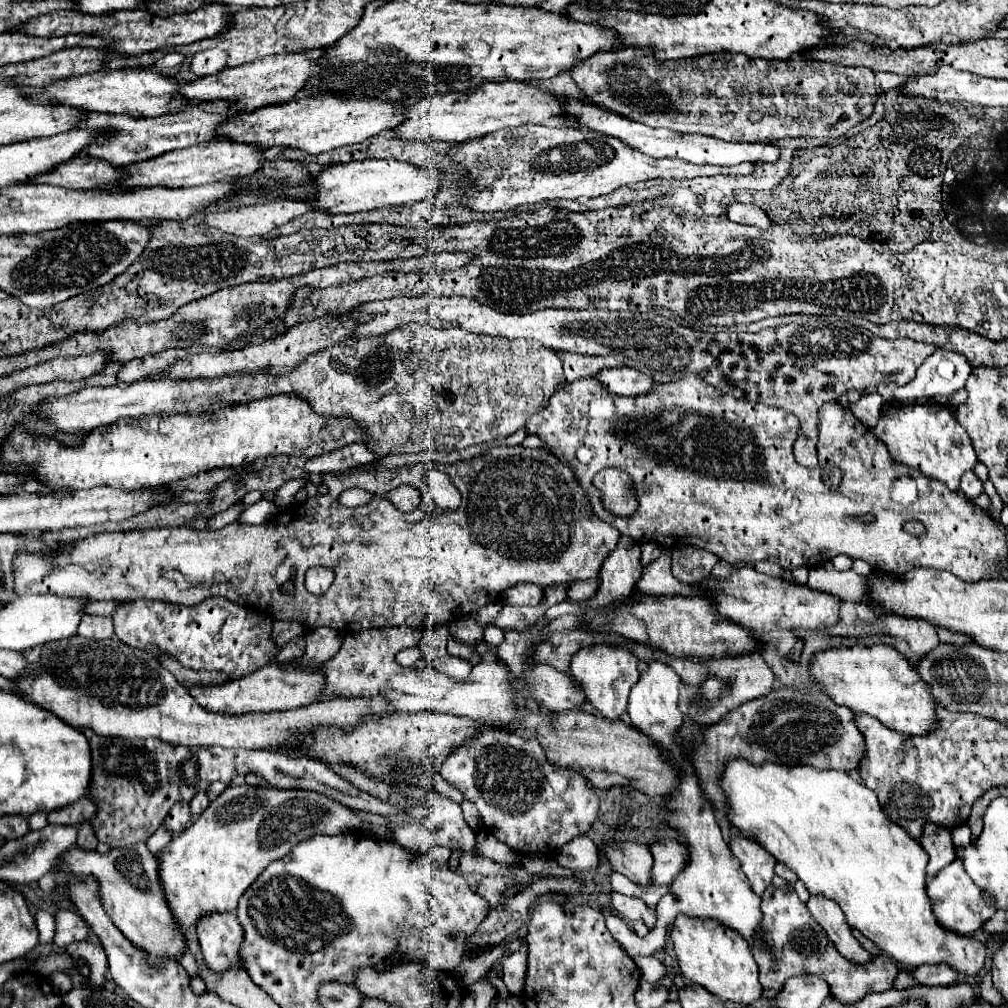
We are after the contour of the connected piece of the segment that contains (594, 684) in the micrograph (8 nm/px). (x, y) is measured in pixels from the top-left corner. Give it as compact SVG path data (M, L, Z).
M611 645L583 647L571 657L571 677L577 683L577 687L581 687L585 701L589 701L599 711L599 715L615 721L627 711L629 691L639 681L637 657L625 647Z

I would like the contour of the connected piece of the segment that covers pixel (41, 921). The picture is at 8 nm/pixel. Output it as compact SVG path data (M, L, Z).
M37 911L35 915L37 919L37 927L39 927L39 937L41 937L41 945L51 945L53 935L55 935L55 917L51 913L45 911Z

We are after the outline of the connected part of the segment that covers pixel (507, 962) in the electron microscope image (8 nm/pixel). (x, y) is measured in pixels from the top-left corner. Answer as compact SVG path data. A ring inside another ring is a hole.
M521 937L521 949L511 953L507 959L501 961L503 965L503 983L507 985L509 993L521 997L521 987L525 981L525 967L527 967L527 941Z

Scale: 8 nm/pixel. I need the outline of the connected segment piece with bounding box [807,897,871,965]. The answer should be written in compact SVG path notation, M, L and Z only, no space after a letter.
M809 899L807 903L811 915L817 919L817 923L825 929L827 937L833 941L837 951L851 963L867 965L871 961L871 955L859 945L859 941L853 937L851 927L845 923L841 907L835 903L829 903L827 899Z

